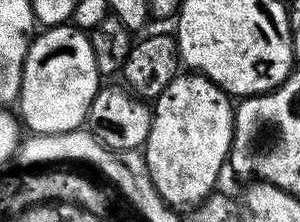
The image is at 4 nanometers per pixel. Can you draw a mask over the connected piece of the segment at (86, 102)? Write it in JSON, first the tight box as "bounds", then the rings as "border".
{"bounds":[18,26,102,133],"border":[[[72,26],[49,27],[29,43],[18,97],[18,116],[29,133],[77,131],[87,121],[90,106],[102,87],[89,33],[68,27]]]}

